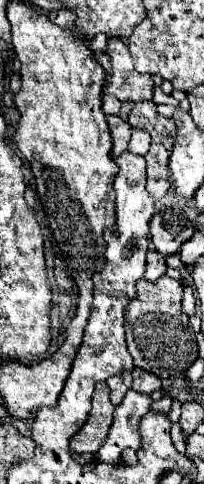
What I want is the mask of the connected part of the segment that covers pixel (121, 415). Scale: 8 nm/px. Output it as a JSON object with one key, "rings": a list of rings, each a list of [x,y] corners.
{"rings":[[[129,390],[123,398],[123,404],[115,408],[113,424],[109,430],[107,440],[97,452],[99,462],[117,464],[121,450],[133,448],[135,452],[141,448],[141,434],[139,434],[139,422],[151,408],[151,398],[143,396],[135,390]]]}

